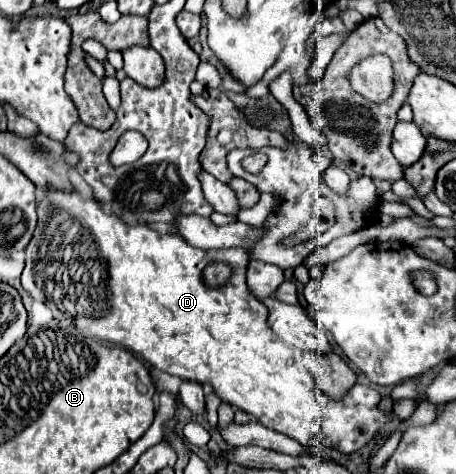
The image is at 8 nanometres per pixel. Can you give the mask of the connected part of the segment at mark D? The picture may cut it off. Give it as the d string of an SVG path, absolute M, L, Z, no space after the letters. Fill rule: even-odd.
M77 190L43 192L37 204L37 216L39 222L33 240L27 244L27 266L21 284L35 300L43 300L51 308L55 320L71 320L77 328L89 330L99 340L141 354L167 374L211 386L223 402L253 414L263 426L291 436L305 448L327 446L351 454L367 446L377 430L391 422L389 412L379 410L381 396L373 388L355 384L343 400L329 400L315 390L311 374L291 358L291 346L283 344L269 328L265 304L249 292L245 280L245 248L209 252L189 246L179 234L159 234L145 224L125 226L119 216L105 214L97 200L85 200ZM213 260L227 262L235 268L233 278L223 288L207 288L199 280L201 270Z

